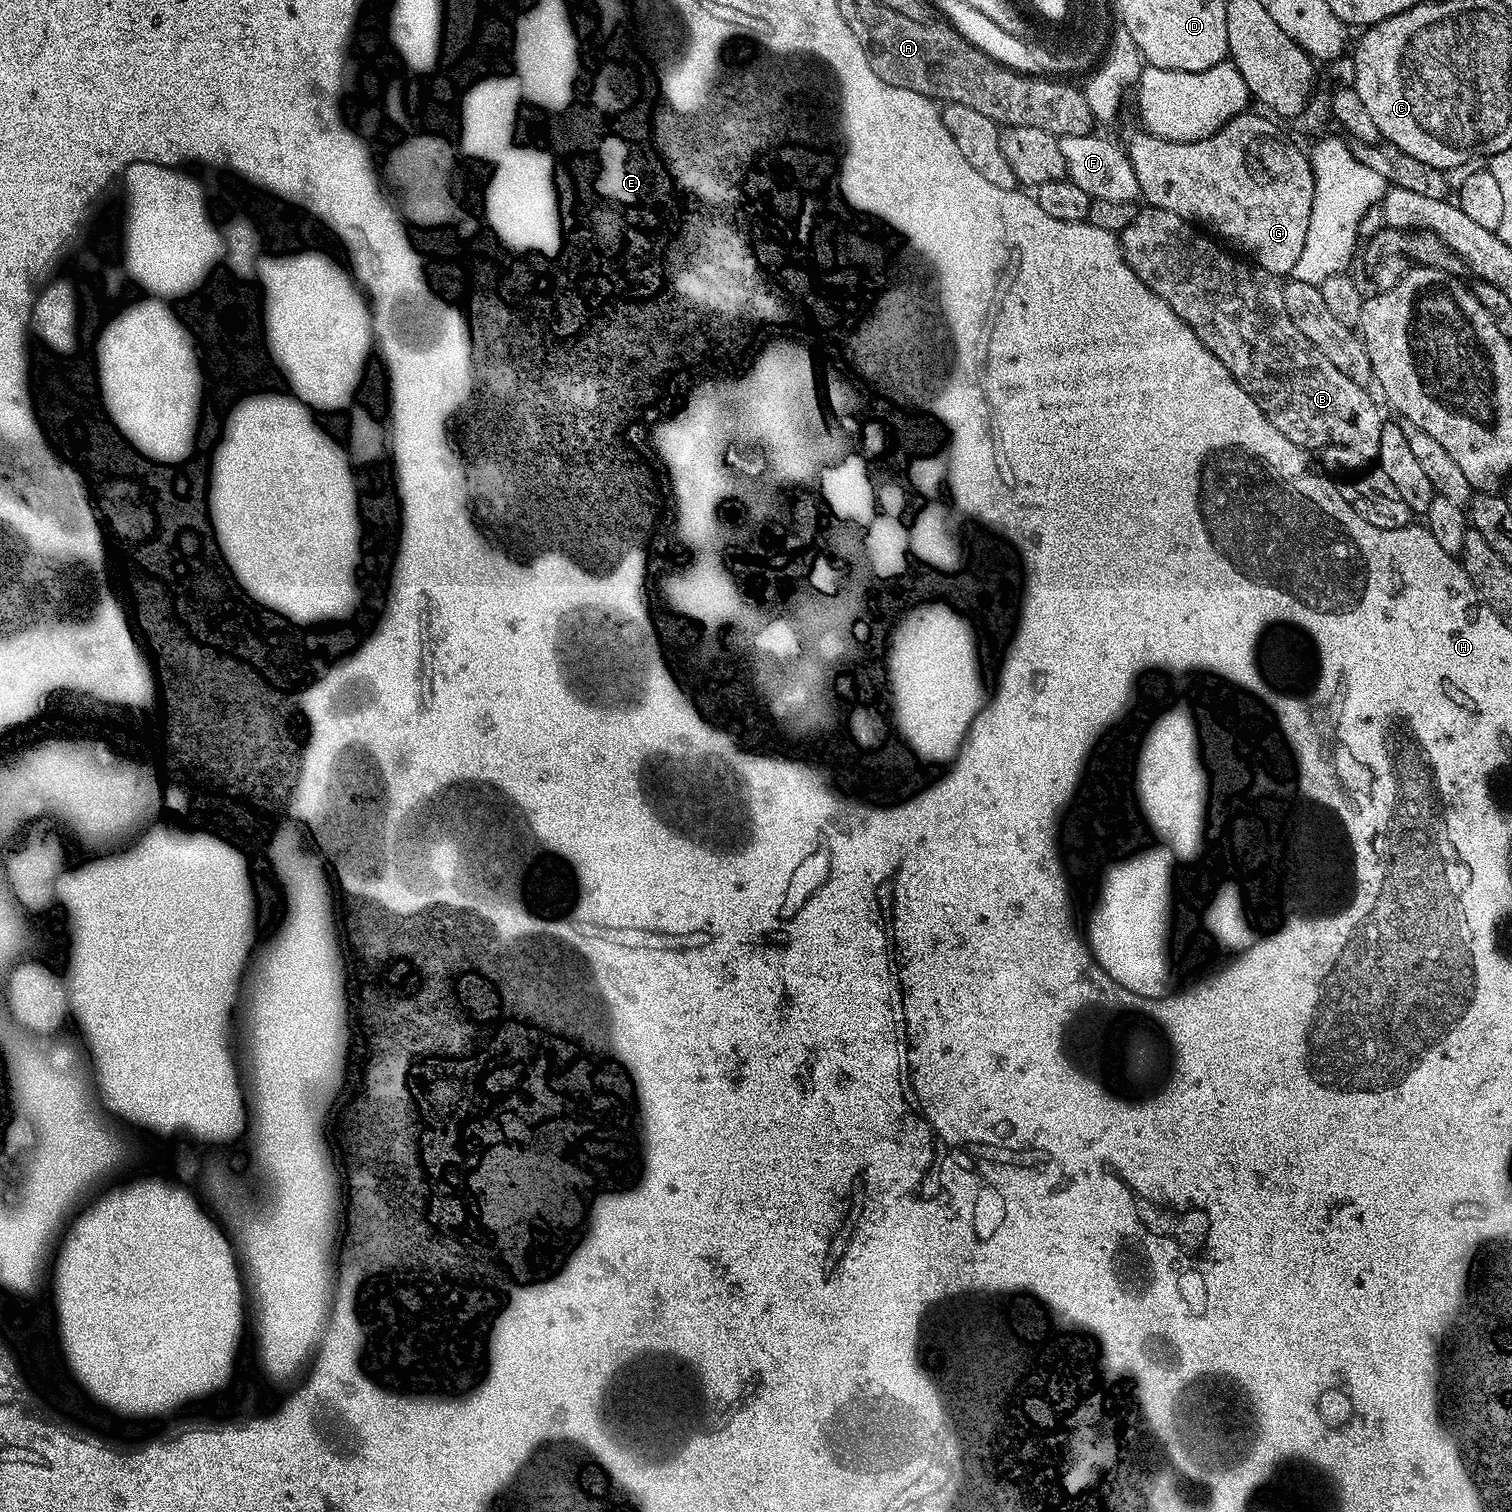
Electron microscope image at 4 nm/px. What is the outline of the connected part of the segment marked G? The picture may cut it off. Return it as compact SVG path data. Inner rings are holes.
M1245 110L1239 116L1235 116L1230 122L1226 122L1213 136L1207 136L1201 140L1191 140L1190 142L1163 140L1157 136L1151 136L1149 132L1137 130L1137 132L1129 134L1126 151L1130 158L1130 166L1134 166L1134 178L1138 178L1140 196L1143 199L1148 199L1145 201L1151 207L1170 210L1170 214L1178 214L1183 220L1207 230L1213 237L1219 238L1221 241L1229 240L1229 242L1224 242L1231 245L1233 249L1241 248L1241 250L1236 250L1243 253L1249 261L1254 262L1257 268L1265 268L1273 276L1284 278L1294 270L1294 262L1298 262L1298 258L1302 255L1302 250L1306 246L1306 230L1310 230L1310 210L1314 206L1314 174L1312 173L1311 159L1306 155L1305 149L1303 152L1298 145L1291 144L1280 133L1279 126L1275 124L1277 121L1275 119L1272 120L1267 120L1264 116L1255 116L1252 110Z

